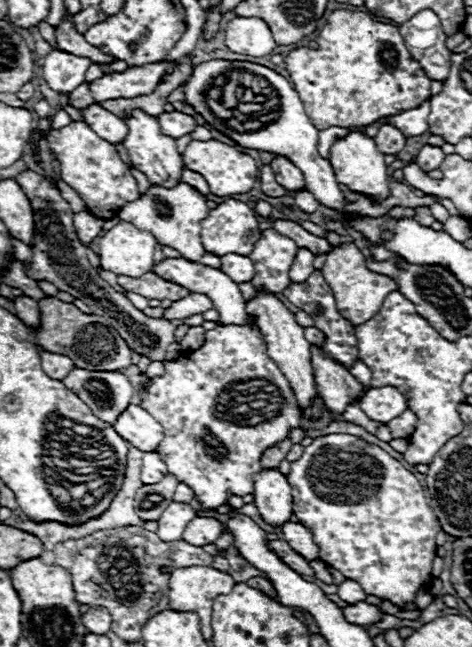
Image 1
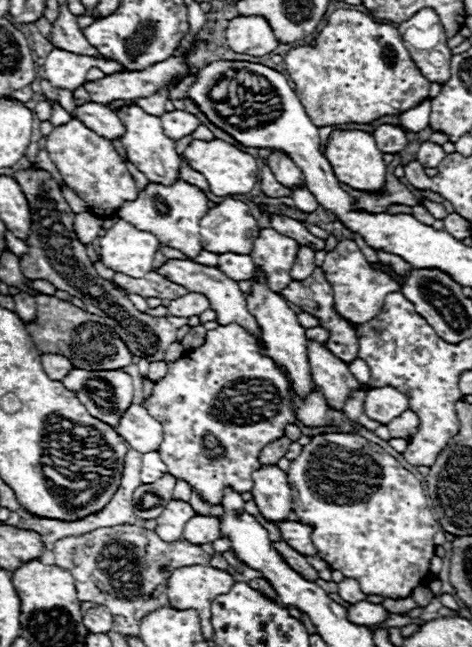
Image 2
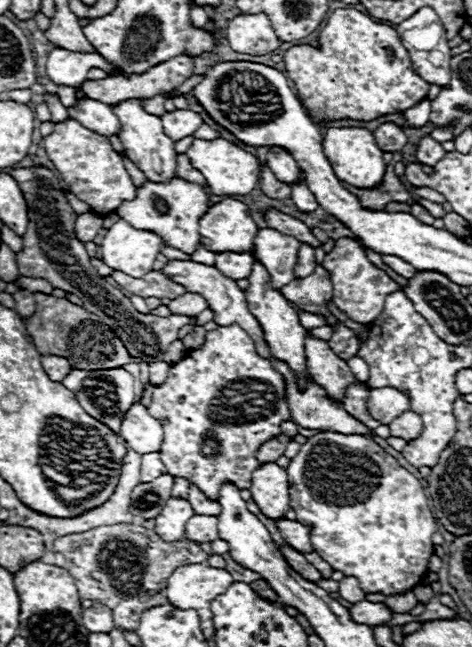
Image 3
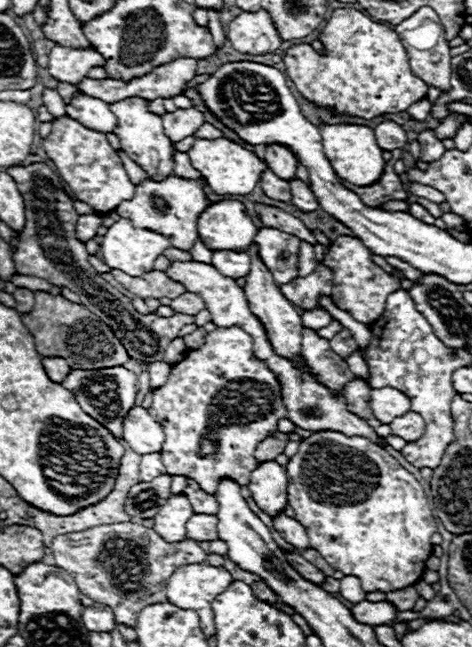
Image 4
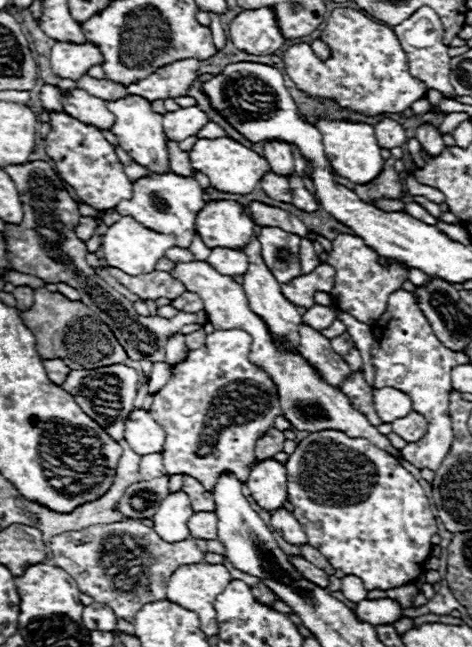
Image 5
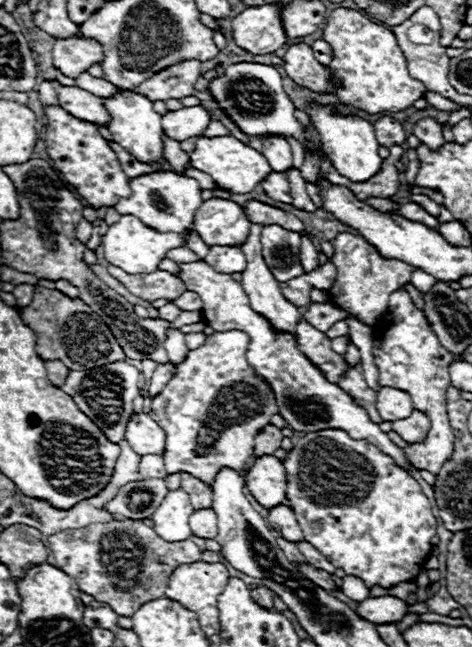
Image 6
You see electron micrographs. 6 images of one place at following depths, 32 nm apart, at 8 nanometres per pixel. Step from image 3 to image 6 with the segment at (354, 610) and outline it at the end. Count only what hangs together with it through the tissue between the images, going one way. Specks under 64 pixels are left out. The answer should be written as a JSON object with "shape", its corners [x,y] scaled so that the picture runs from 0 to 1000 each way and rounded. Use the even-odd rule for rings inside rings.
{"shape":[[[805,921],[805,924],[775,924],[763,930],[754,943],[767,955],[792,964],[818,964],[818,958],[852,958],[864,946],[864,934],[839,921]]]}

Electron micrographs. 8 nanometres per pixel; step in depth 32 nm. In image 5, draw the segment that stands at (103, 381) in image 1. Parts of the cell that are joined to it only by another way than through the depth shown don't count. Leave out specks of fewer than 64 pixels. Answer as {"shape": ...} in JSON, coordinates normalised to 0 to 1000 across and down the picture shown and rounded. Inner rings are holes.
{"shape":[[[237,563],[199,572],[153,572],[131,594],[140,606],[148,606],[161,624],[182,637],[203,655],[212,655],[237,680],[263,677],[263,658],[284,634],[284,615],[292,609],[292,575],[267,563]]]}

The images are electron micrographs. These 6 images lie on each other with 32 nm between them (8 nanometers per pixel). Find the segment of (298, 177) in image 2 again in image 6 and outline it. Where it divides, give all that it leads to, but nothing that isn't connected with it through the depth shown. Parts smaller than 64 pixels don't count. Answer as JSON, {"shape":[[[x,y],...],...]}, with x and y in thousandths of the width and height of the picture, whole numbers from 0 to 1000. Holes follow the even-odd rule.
{"shape":[[[555,210],[555,238],[568,253],[589,266],[606,266],[619,260],[619,235],[614,223],[602,210]]]}

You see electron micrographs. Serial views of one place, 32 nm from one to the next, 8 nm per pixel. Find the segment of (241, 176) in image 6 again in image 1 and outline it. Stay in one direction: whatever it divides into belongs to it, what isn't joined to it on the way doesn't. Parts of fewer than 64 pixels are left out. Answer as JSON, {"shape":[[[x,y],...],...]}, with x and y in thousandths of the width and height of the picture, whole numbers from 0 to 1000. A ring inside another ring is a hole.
{"shape":[[[407,216],[403,226],[394,229],[394,235],[386,238],[386,247],[403,263],[411,263],[436,275],[445,297],[458,303],[492,303],[492,300],[530,297],[547,275],[547,257],[534,241],[504,235],[496,226],[483,226],[462,216],[441,216],[441,219]]]}

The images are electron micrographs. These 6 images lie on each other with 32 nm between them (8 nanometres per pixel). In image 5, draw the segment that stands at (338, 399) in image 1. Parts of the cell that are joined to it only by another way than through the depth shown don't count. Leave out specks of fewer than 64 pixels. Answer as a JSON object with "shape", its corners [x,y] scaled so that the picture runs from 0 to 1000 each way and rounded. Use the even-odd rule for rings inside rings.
{"shape":[[[644,498],[636,501],[631,516],[636,516],[631,541],[640,544],[640,550],[648,550],[648,556],[657,556],[665,569],[674,569],[674,575],[682,575],[682,584],[695,594],[720,597],[725,587],[742,578],[742,566],[729,560],[720,547],[712,547],[699,538],[699,526],[682,519],[674,510],[648,504]]]}

